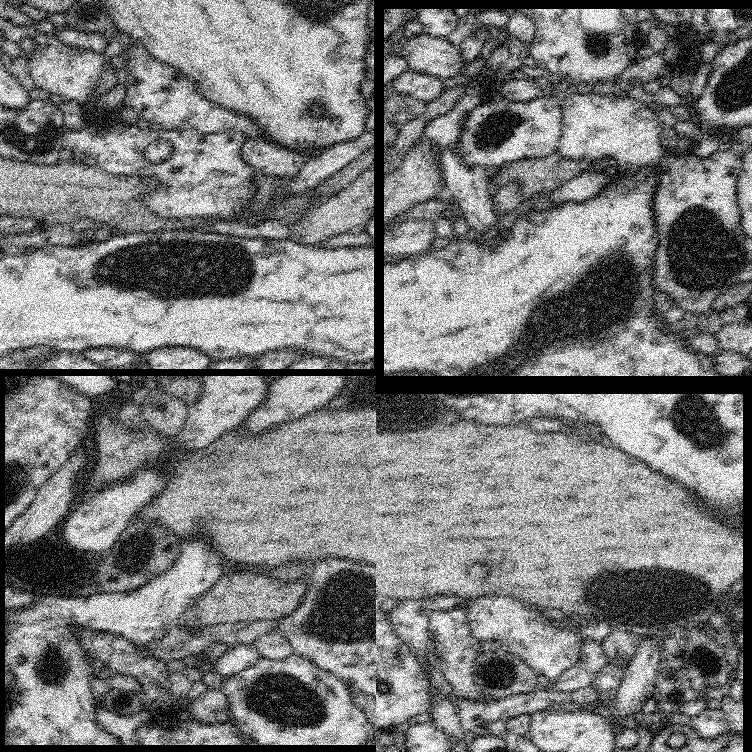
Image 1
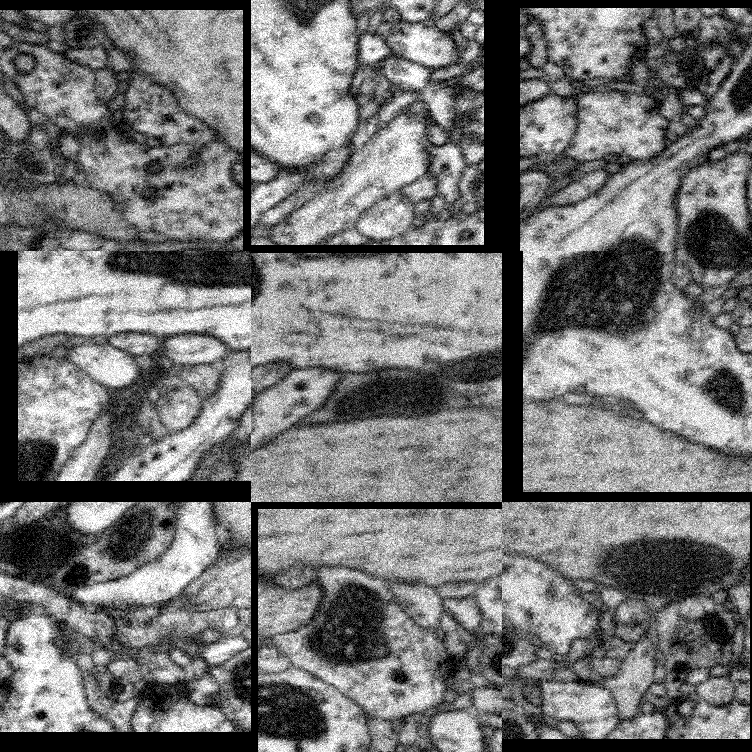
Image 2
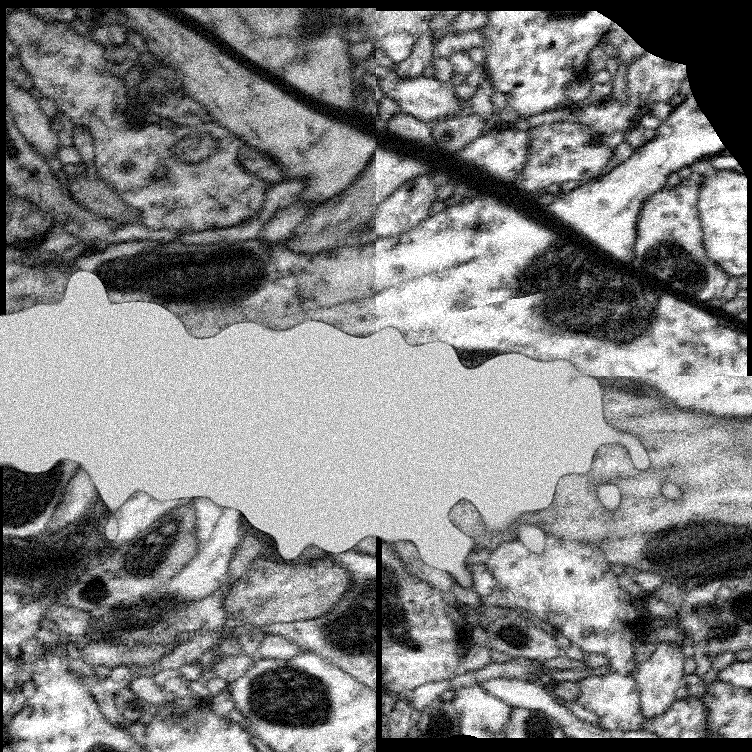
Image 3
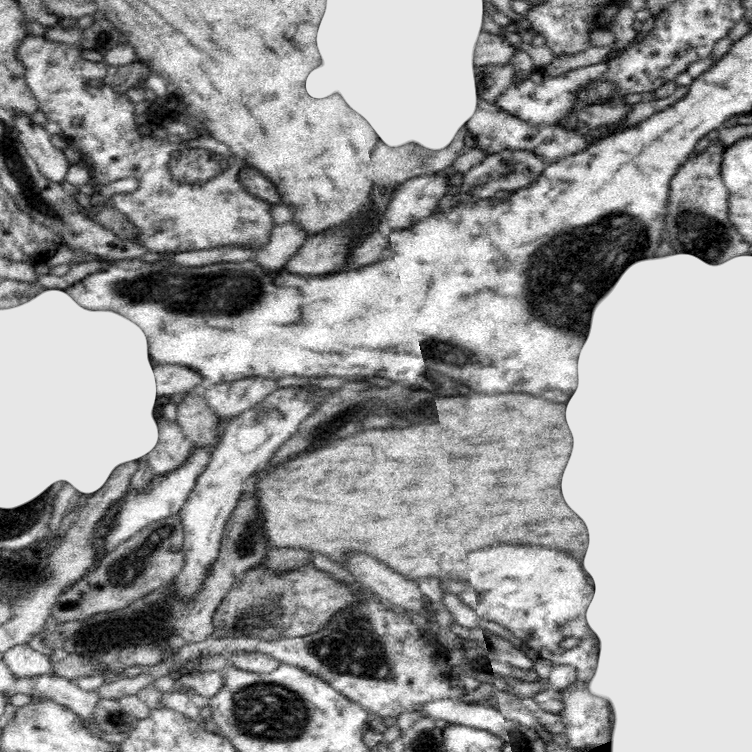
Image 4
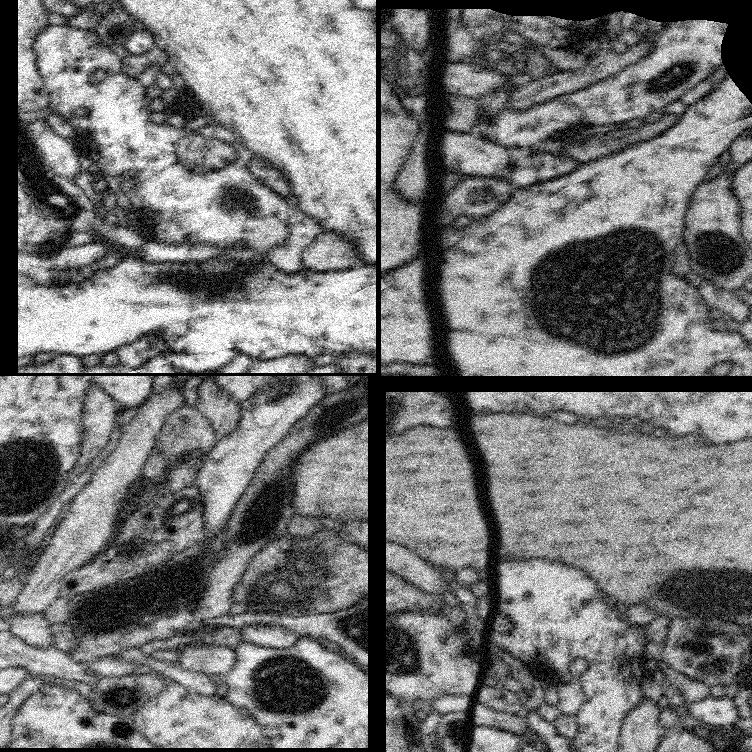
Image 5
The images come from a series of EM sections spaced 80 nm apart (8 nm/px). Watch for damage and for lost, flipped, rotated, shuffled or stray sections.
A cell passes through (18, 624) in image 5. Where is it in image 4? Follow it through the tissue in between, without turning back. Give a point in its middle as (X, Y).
(23, 663)

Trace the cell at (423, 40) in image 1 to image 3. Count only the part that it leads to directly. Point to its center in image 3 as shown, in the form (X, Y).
(426, 99)

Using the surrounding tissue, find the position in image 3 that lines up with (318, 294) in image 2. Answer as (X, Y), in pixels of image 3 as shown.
(317, 287)

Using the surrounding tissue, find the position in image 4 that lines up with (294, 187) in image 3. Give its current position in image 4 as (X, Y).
(296, 206)

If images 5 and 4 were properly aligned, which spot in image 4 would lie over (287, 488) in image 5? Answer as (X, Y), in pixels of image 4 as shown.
(269, 512)

